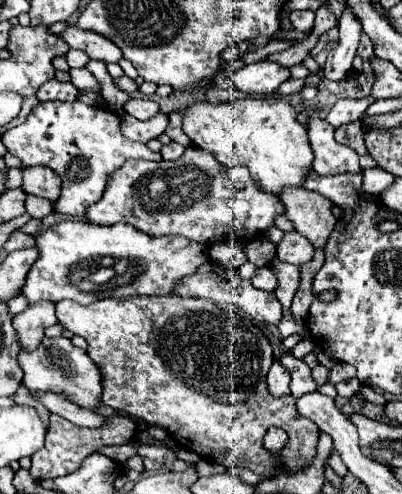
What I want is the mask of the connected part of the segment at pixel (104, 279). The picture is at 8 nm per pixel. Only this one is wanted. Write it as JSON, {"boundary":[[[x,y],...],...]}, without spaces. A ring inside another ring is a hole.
{"boundary":[[[61,221],[37,237],[39,259],[33,263],[23,295],[29,303],[71,299],[79,305],[95,303],[105,297],[139,297],[139,295],[169,295],[185,277],[209,261],[209,245],[193,243],[177,235],[153,237],[117,223],[113,227],[97,227],[87,221]],[[101,257],[101,267],[91,267],[91,261]],[[117,261],[127,261],[125,269],[117,271]]]}

